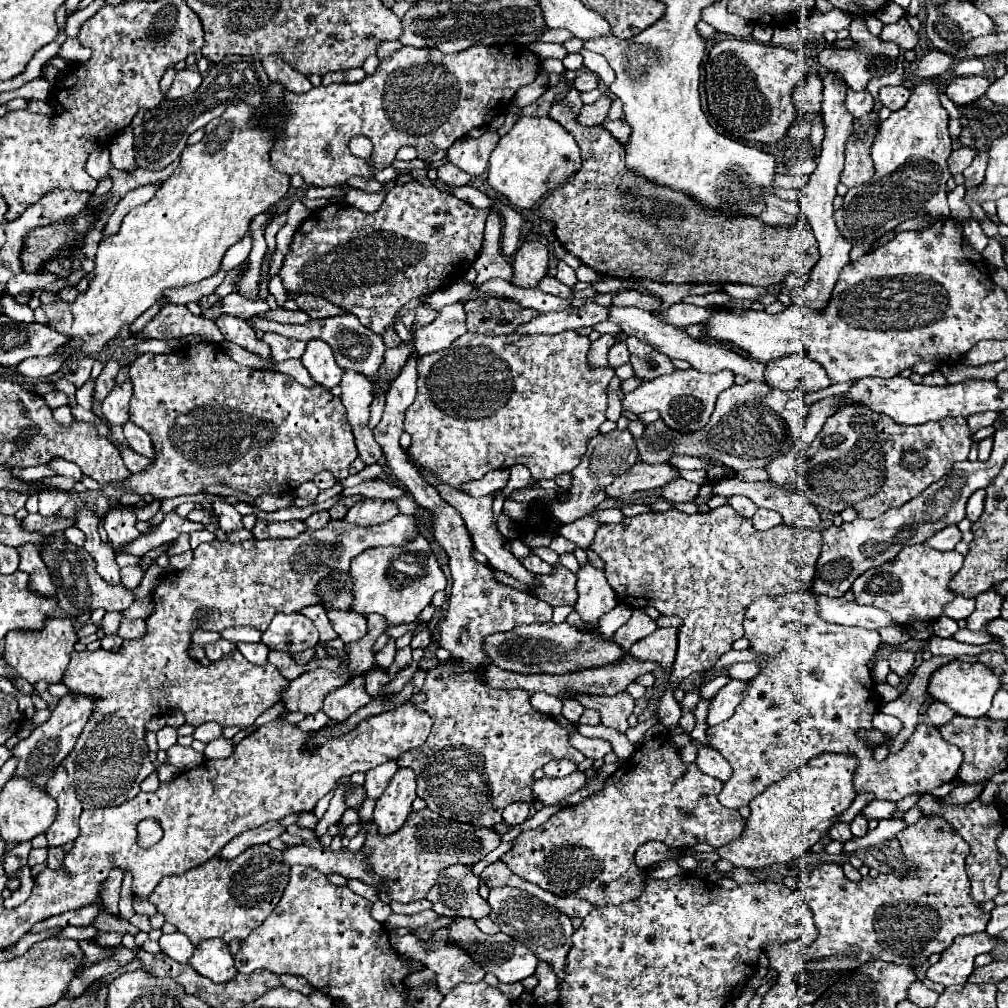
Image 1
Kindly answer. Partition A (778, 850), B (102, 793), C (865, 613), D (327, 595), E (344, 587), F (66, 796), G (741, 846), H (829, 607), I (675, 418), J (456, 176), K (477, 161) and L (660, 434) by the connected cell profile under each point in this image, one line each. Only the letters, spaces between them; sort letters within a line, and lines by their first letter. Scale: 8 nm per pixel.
A G
B F
C H
D E
I
J
K
L

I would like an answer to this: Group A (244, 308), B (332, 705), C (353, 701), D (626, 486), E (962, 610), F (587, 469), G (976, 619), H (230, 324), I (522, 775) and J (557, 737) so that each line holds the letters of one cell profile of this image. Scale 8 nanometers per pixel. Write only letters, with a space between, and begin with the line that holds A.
A
B C
D
E
F
G
H
I J

